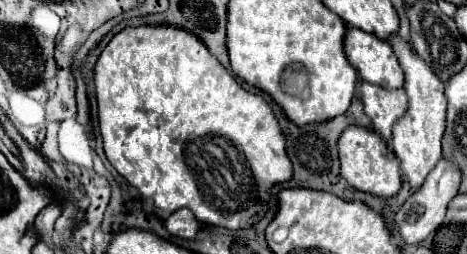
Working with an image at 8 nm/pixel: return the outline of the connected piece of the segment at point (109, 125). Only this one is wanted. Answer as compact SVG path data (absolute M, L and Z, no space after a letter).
M128 26L120 30L100 52L96 64L94 64L94 90L96 90L96 102L98 102L98 120L100 120L100 136L104 142L104 152L110 164L134 186L144 194L146 198L152 198L156 208L174 212L180 208L190 208L194 216L212 226L222 226L228 230L238 228L250 228L258 220L252 220L256 216L264 216L268 206L274 204L272 198L272 186L290 180L292 178L292 162L286 154L286 142L278 128L278 122L274 118L272 108L266 104L266 100L258 94L250 94L244 90L232 74L194 38L192 34L186 34L186 30L174 30L174 26Z

